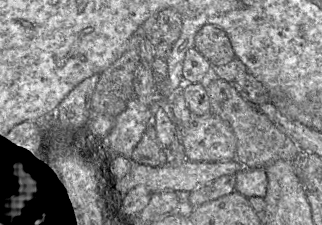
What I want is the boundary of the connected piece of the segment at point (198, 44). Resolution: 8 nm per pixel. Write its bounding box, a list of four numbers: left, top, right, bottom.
[193,25,235,67]

